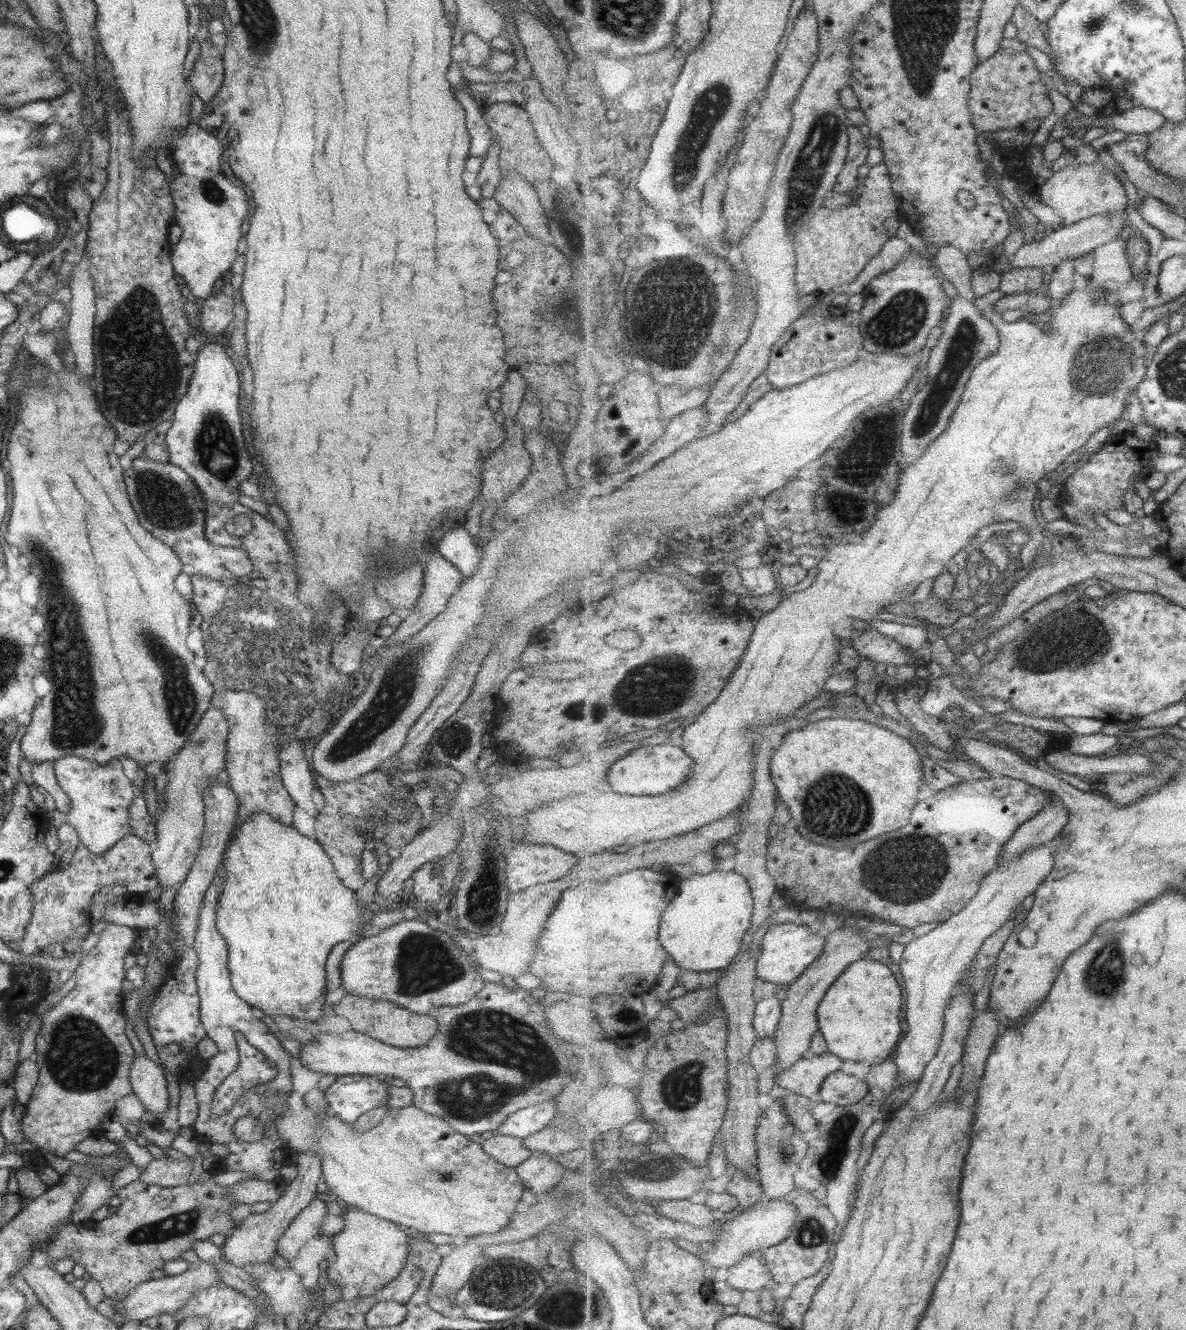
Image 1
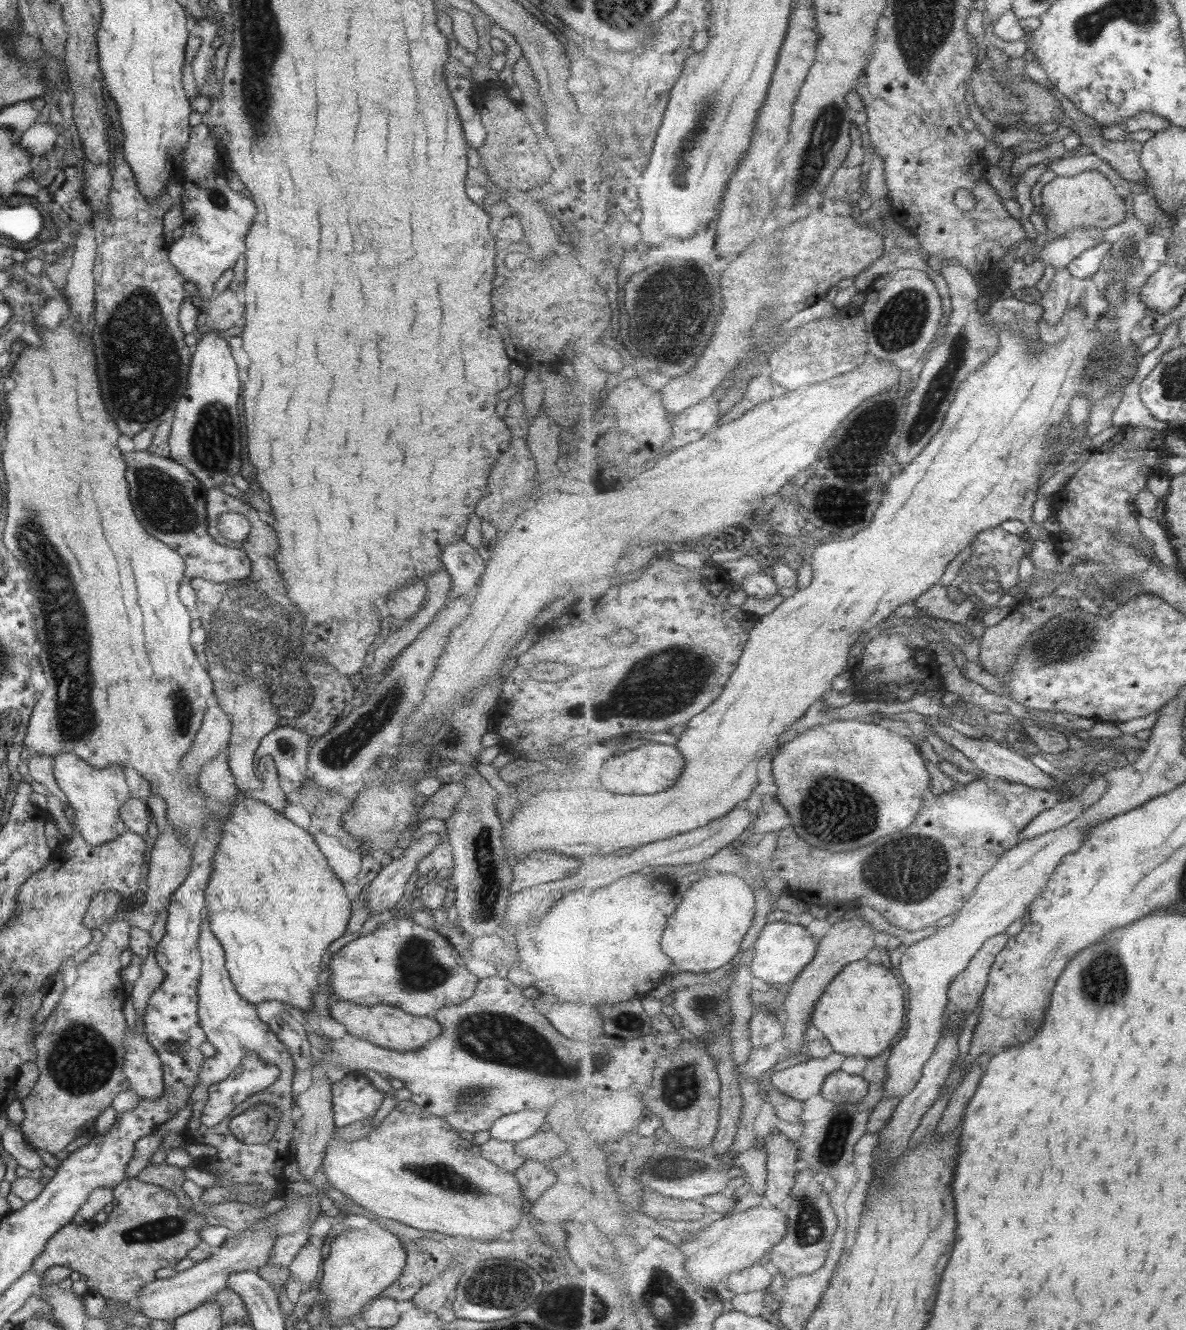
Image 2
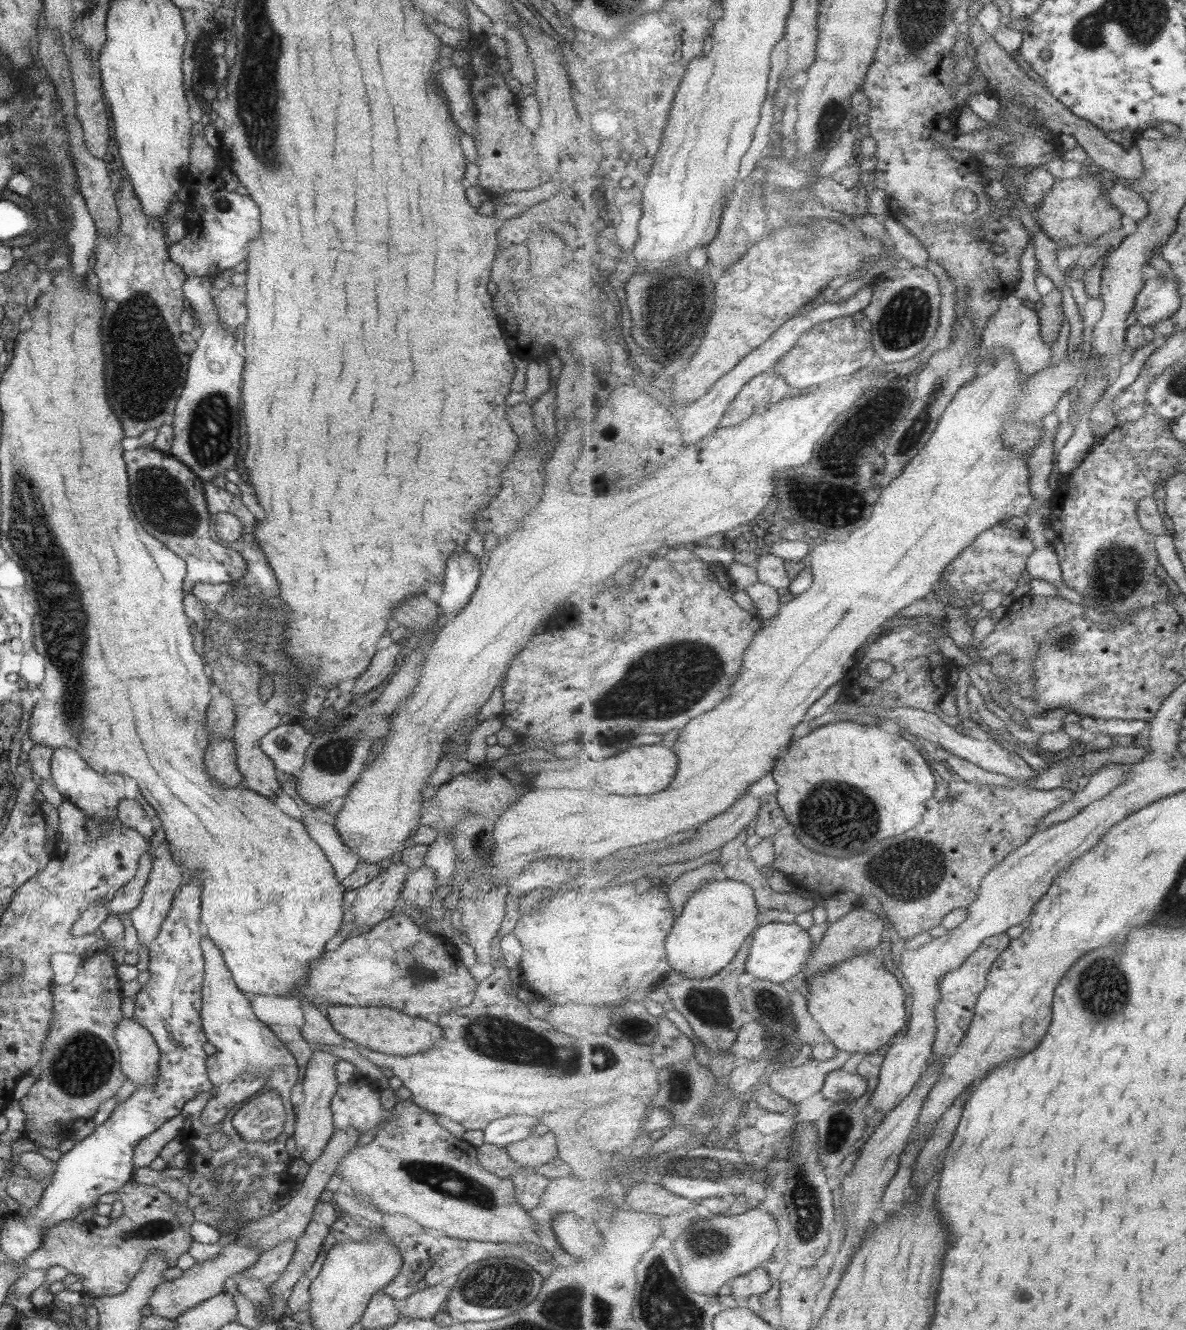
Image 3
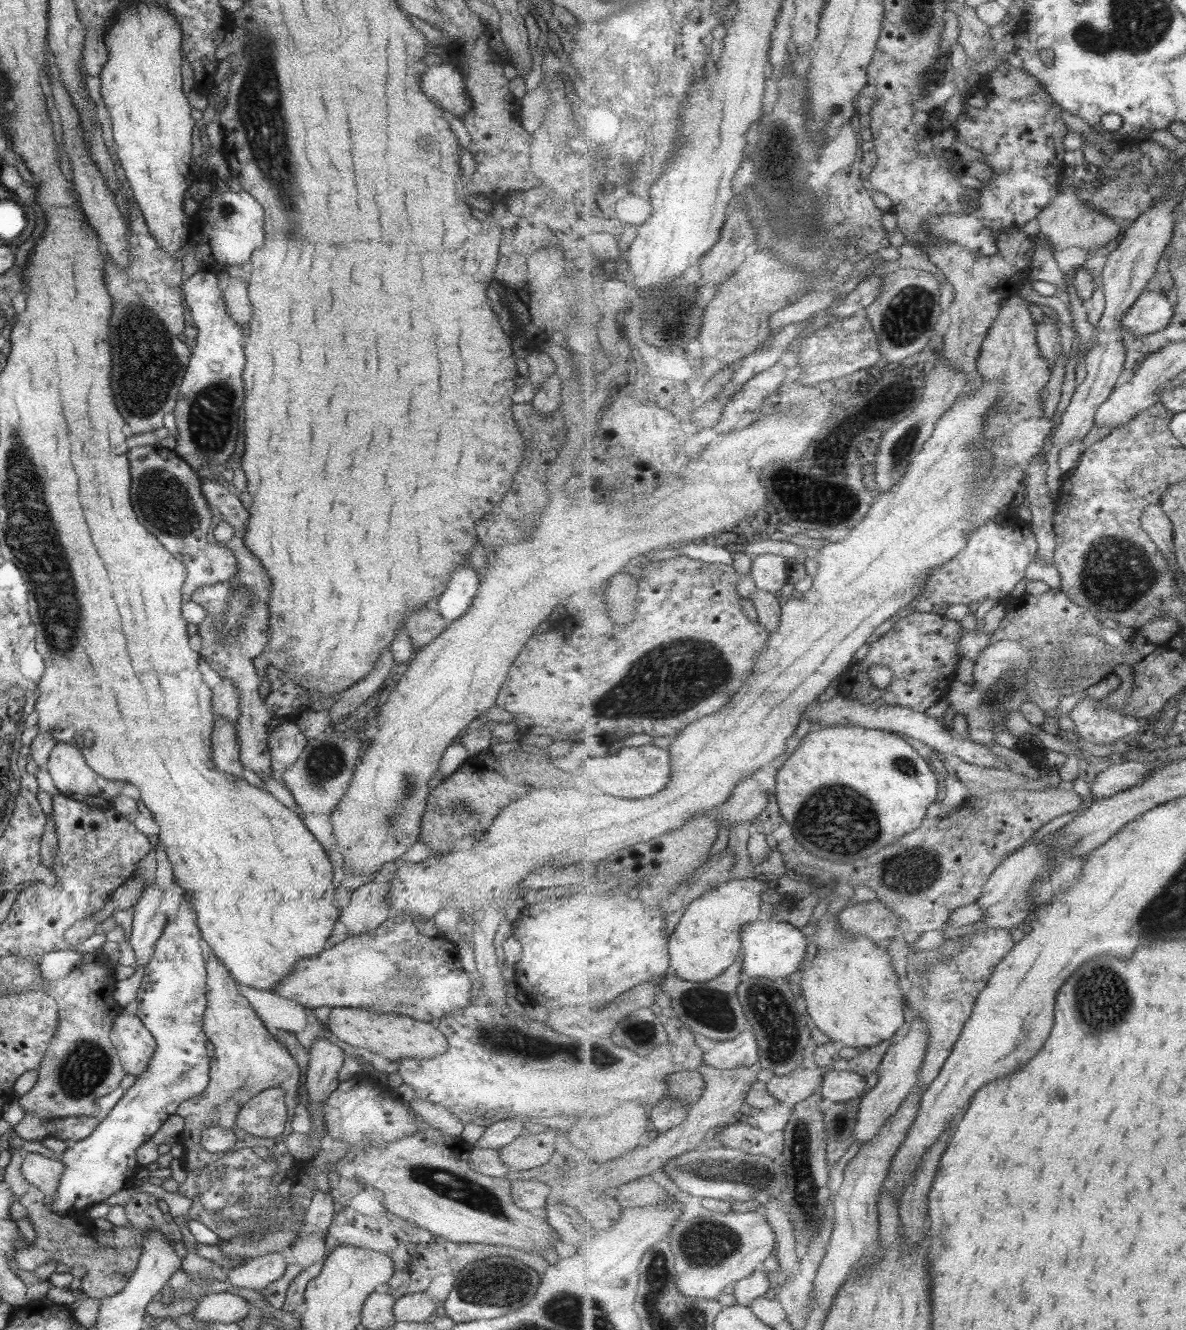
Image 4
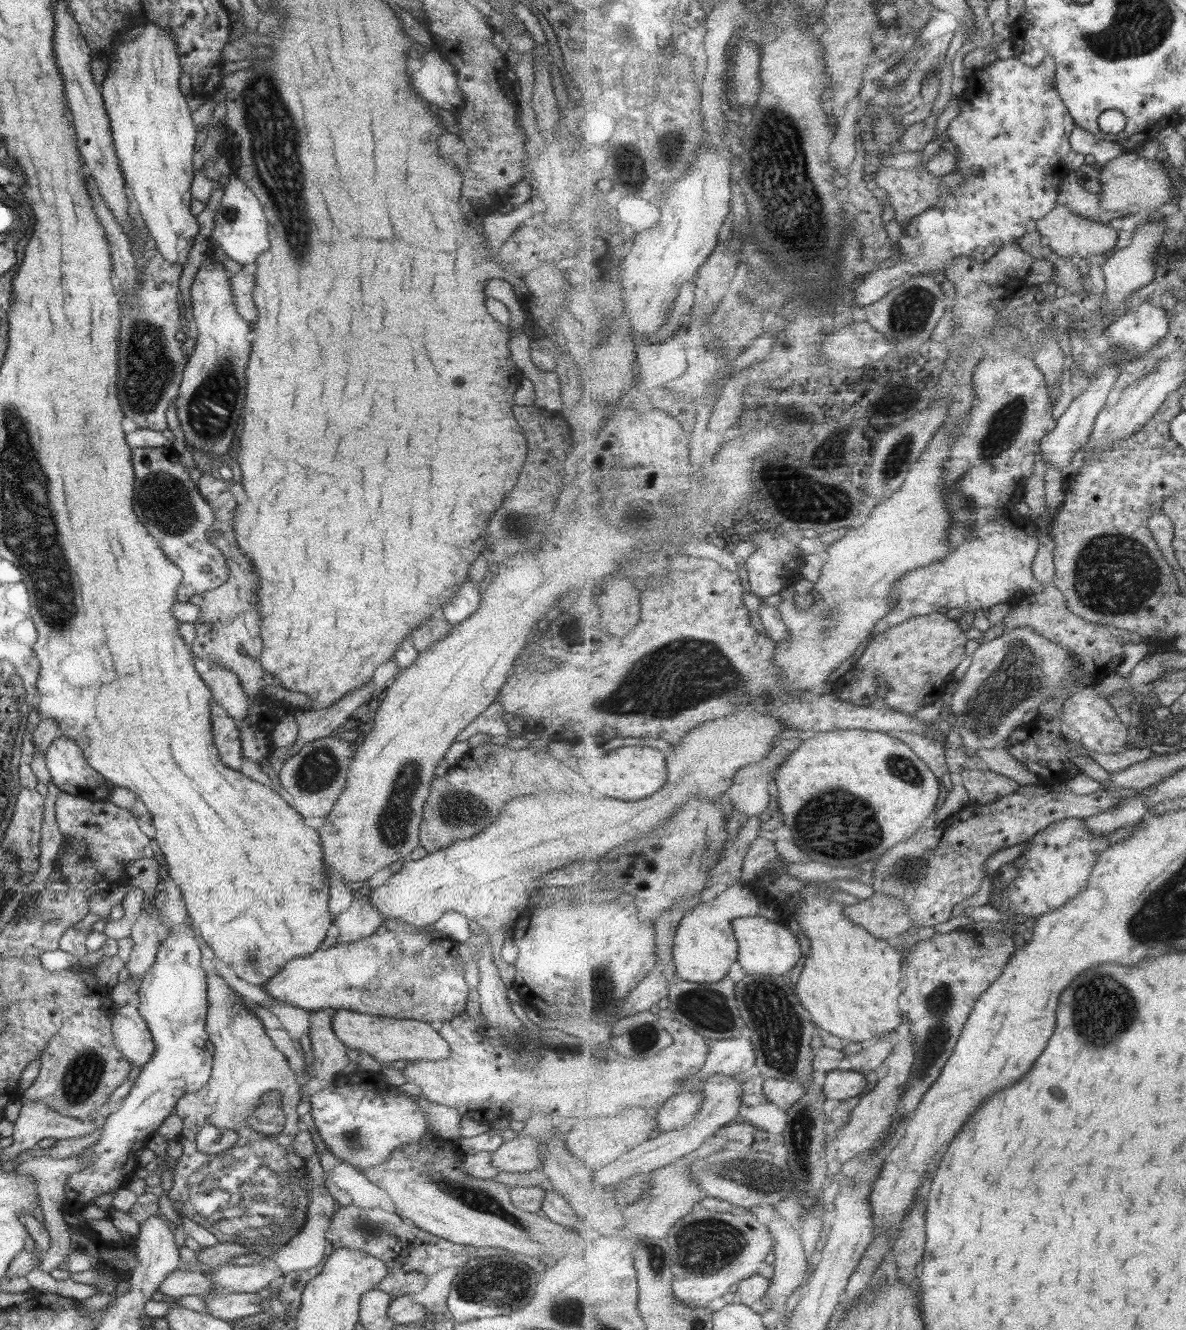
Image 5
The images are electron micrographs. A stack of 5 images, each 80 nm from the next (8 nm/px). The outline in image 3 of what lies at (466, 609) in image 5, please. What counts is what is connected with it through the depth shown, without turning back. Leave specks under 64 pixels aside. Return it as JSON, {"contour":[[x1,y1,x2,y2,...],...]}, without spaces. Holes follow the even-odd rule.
{"contour":[[463,550,461,554,454,554,449,557,449,560,446,562,446,569,444,570,444,581,441,584,442,591,436,602,441,615,456,615,469,602,470,596,477,588,481,568,482,560,477,560,466,550]]}

